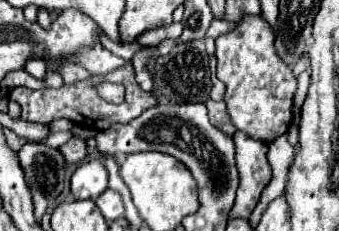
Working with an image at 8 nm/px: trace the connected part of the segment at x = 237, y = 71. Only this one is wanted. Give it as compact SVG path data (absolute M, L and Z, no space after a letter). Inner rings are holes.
M244 17L234 31L216 39L216 57L216 75L226 83L224 101L236 129L262 143L272 143L276 137L284 135L292 123L292 95L296 91L296 77L292 69L276 55L272 27L262 17Z

